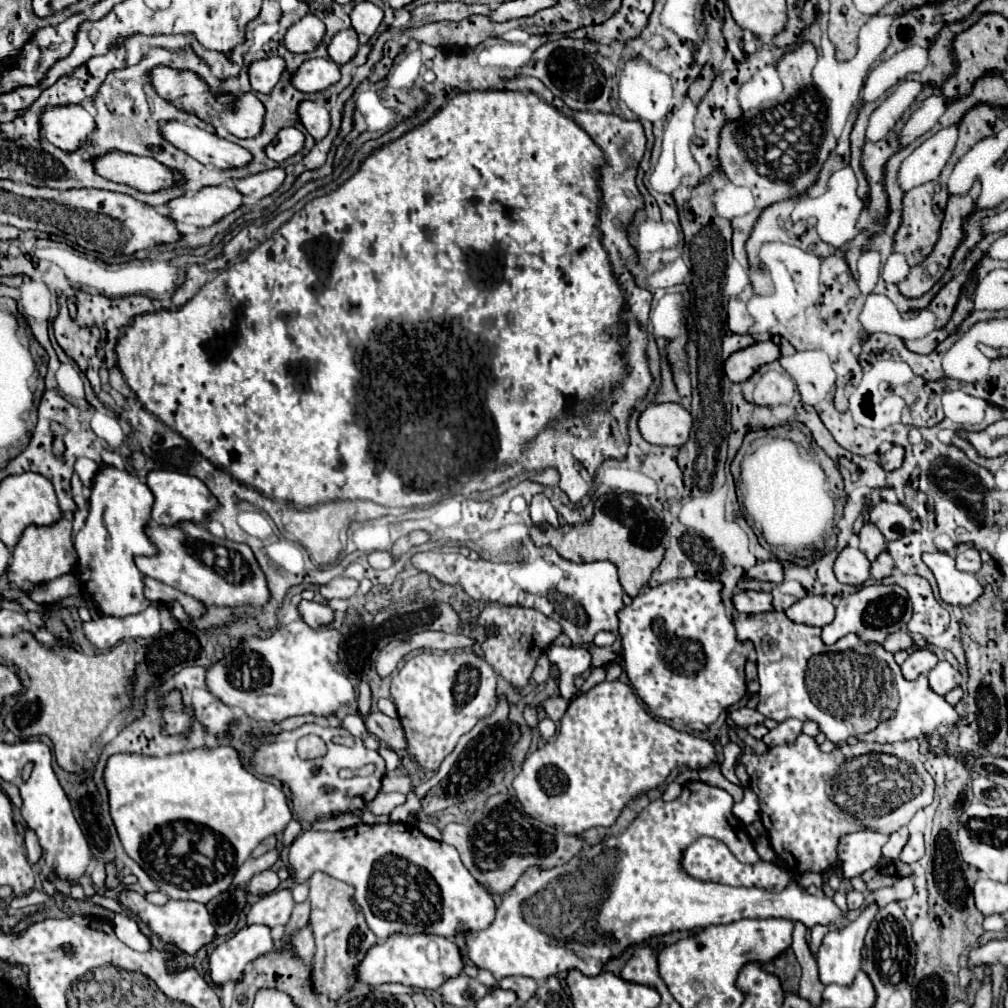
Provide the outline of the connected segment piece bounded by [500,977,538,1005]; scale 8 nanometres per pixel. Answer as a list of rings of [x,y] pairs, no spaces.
[[[506,977],[500,981],[502,989],[510,989],[518,995],[518,1003],[524,1005],[528,999],[532,999],[532,993],[536,993],[538,983],[530,977]]]

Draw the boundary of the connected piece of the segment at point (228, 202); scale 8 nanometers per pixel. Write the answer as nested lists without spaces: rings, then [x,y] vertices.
[[[204,187],[198,193],[188,193],[184,197],[172,199],[168,203],[168,215],[178,223],[210,227],[226,215],[234,213],[242,203],[244,195],[236,187]]]

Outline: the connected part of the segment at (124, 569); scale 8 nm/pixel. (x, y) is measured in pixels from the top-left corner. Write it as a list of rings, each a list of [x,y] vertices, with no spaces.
[[[100,467],[90,495],[90,515],[74,537],[78,553],[78,579],[100,613],[126,617],[144,611],[152,601],[144,597],[144,575],[134,565],[136,555],[156,555],[158,549],[146,535],[154,495],[138,477],[116,467]]]

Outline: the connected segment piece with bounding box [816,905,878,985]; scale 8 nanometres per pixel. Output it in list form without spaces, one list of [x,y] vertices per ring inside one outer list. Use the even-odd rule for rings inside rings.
[[[870,905],[866,907],[860,917],[856,921],[850,921],[844,929],[840,931],[828,931],[822,939],[822,945],[818,949],[818,977],[822,981],[822,985],[830,985],[830,983],[838,983],[838,985],[852,985],[856,973],[862,967],[862,947],[864,947],[864,937],[868,931],[868,925],[872,923],[874,915],[876,915],[878,907]]]

